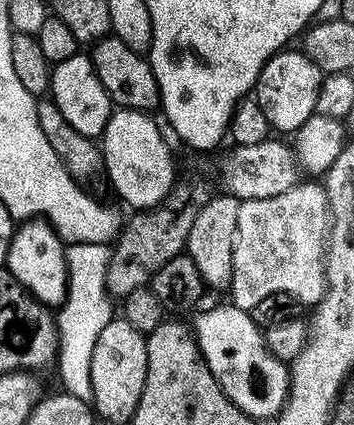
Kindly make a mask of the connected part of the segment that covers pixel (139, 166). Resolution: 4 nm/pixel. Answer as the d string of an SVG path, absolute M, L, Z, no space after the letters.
M117 108L100 136L106 179L133 210L150 210L165 202L176 182L172 153L152 118L147 112Z

